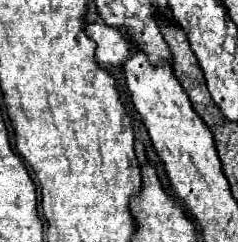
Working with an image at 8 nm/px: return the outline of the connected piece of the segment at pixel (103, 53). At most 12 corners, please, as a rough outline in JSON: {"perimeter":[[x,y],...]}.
{"perimeter":[[87,23],[99,65],[121,65],[129,41],[117,27]]}

